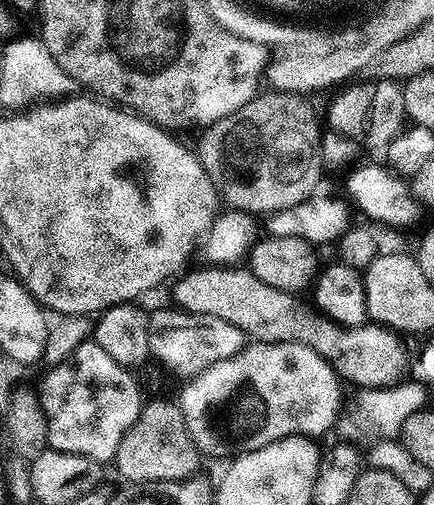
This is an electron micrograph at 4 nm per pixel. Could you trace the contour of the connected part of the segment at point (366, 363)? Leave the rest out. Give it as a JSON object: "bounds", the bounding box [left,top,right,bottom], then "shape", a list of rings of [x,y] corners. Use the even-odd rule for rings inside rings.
{"bounds":[172,264,407,387],"shape":[[[205,264],[202,270],[189,268],[172,283],[173,298],[180,309],[189,314],[206,314],[219,316],[219,320],[227,320],[227,324],[235,324],[235,328],[243,328],[243,332],[250,339],[258,342],[298,342],[323,356],[333,365],[333,369],[346,383],[354,382],[354,387],[391,386],[406,377],[407,362],[405,366],[405,346],[400,342],[394,331],[376,324],[363,326],[341,326],[337,322],[317,313],[311,306],[304,306],[297,299],[296,293],[279,288],[271,288],[271,284],[263,284],[259,276],[255,276],[248,268],[234,268],[233,266],[219,266]]]}

